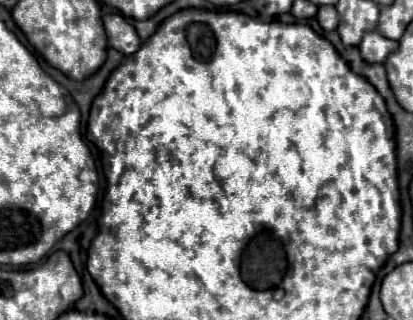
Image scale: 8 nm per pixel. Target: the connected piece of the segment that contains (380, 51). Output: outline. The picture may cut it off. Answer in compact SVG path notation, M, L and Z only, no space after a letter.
M367 32L359 44L359 52L365 62L383 62L393 50L397 50L397 42L379 32Z

